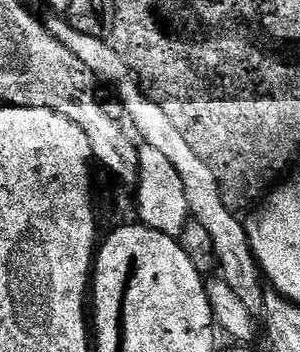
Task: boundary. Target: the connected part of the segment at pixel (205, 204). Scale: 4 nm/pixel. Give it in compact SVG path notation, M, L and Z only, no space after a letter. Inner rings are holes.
M65 19L49 21L48 27L54 37L64 42L64 46L68 46L68 50L72 50L72 54L76 54L77 58L88 66L94 77L102 82L107 80L108 83L118 87L122 108L126 111L127 118L134 123L135 130L142 135L141 143L152 150L160 150L160 154L164 154L164 158L168 158L168 162L176 166L176 172L180 174L180 182L184 182L184 194L188 198L192 220L204 226L212 240L217 260L216 268L221 279L226 280L228 286L232 286L232 291L242 299L244 306L248 306L250 312L261 313L266 306L266 292L264 287L262 288L262 284L264 285L262 270L254 257L246 233L246 225L241 219L238 221L234 217L237 216L235 209L224 206L224 198L220 194L216 174L208 170L208 162L204 162L204 158L200 158L200 154L196 154L196 150L188 146L184 134L180 134L180 129L169 120L168 114L164 114L164 110L160 110L156 102L146 97L146 93L142 91L124 58L120 58L120 54L114 49L113 43L80 34Z

